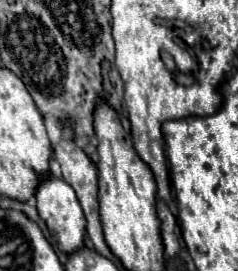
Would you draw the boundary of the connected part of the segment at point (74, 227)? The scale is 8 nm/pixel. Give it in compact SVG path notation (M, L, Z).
M40 175L38 189L36 189L36 203L38 203L36 207L38 207L40 217L44 219L48 229L52 229L52 237L56 239L58 247L64 253L72 253L72 249L76 249L76 245L84 245L86 219L84 219L84 213L82 213L82 207L78 203L74 189L64 179L58 179L52 175Z

